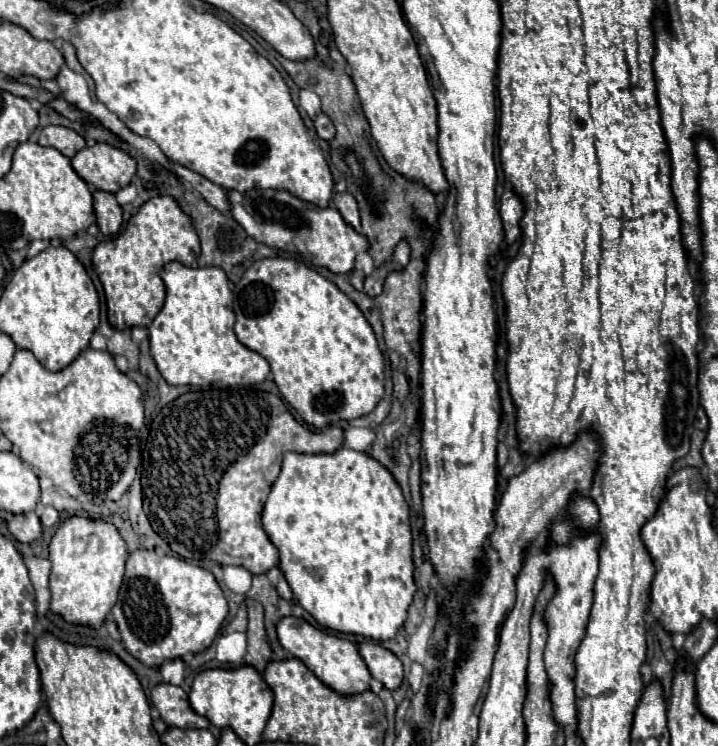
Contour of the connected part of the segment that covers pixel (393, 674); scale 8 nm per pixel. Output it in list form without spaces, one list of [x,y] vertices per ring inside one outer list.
[[[363,641],[359,653],[365,659],[371,675],[379,679],[387,689],[397,689],[403,681],[403,663],[395,653],[373,641]]]

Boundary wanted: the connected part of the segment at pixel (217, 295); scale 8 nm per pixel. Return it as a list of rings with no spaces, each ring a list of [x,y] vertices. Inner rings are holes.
[[[177,261],[161,269],[167,299],[149,325],[151,357],[169,385],[255,385],[269,375],[269,363],[257,351],[245,347],[235,331],[233,293],[223,269],[185,267]]]

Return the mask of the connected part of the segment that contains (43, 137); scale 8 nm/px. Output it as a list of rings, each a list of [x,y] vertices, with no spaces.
[[[61,125],[43,127],[39,133],[39,143],[45,147],[55,147],[67,157],[73,157],[77,151],[85,147],[85,139],[77,131]]]

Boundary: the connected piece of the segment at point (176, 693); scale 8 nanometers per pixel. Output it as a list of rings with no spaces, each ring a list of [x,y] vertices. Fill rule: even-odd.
[[[159,683],[151,691],[151,703],[157,707],[161,719],[169,727],[191,727],[191,729],[207,729],[209,721],[197,715],[191,705],[187,693],[171,683]]]

